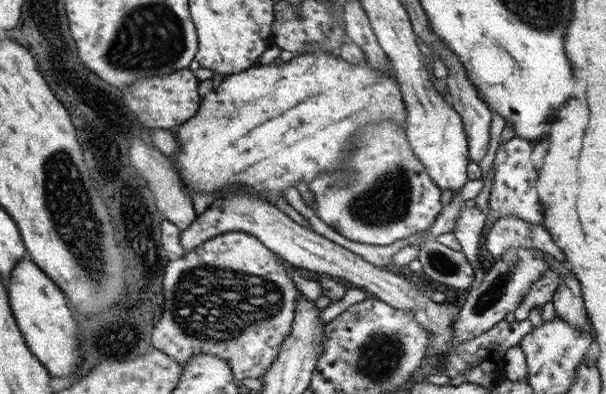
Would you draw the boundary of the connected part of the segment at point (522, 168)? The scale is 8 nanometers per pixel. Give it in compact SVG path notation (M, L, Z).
M511 137L503 141L496 148L492 160L492 184L487 197L488 210L496 218L503 216L517 216L519 220L525 220L529 224L539 224L543 227L543 207L537 197L538 171L529 159L531 156L531 144L525 139Z

